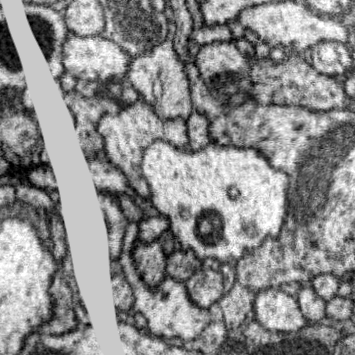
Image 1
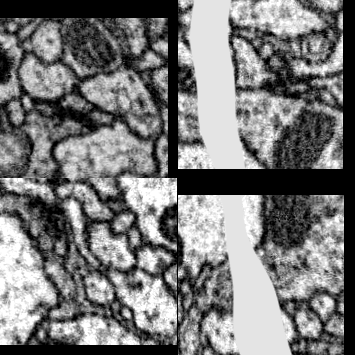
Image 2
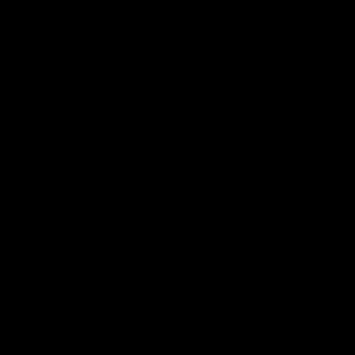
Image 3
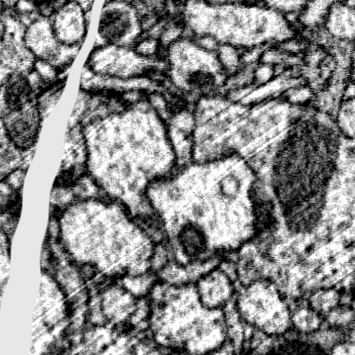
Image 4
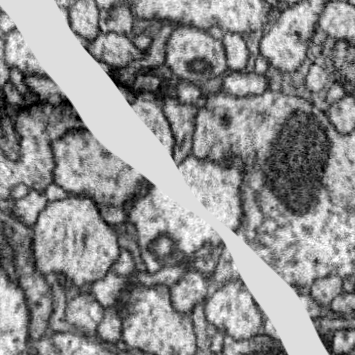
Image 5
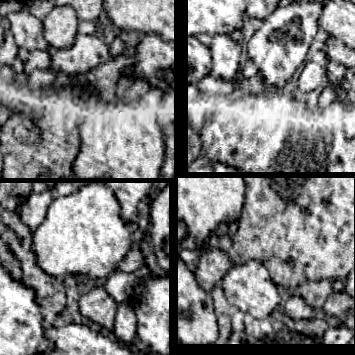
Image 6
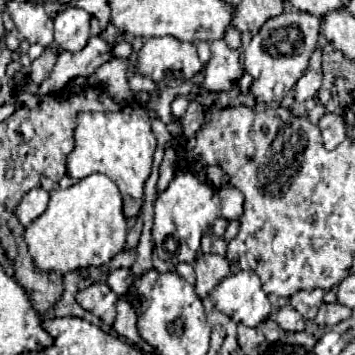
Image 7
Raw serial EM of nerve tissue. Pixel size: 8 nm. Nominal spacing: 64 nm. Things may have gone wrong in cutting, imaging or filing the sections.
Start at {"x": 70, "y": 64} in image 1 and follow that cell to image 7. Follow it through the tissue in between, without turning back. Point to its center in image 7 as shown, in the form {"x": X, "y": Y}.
{"x": 30, "y": 18}

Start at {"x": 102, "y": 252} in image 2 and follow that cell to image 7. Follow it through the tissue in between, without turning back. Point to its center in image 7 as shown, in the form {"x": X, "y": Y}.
{"x": 85, "y": 227}

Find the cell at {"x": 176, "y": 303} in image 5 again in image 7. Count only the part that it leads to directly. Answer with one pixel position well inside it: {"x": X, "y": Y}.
{"x": 210, "y": 269}

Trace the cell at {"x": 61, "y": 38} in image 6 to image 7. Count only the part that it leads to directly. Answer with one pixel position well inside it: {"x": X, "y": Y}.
{"x": 72, "y": 28}

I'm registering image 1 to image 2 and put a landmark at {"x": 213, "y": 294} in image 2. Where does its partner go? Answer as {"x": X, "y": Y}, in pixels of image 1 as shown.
{"x": 257, "y": 270}

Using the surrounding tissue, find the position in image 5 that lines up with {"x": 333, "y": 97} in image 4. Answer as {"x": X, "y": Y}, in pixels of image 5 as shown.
{"x": 326, "y": 90}

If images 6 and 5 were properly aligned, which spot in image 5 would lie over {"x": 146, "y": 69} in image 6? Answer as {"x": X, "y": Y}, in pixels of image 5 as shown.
{"x": 169, "y": 62}

